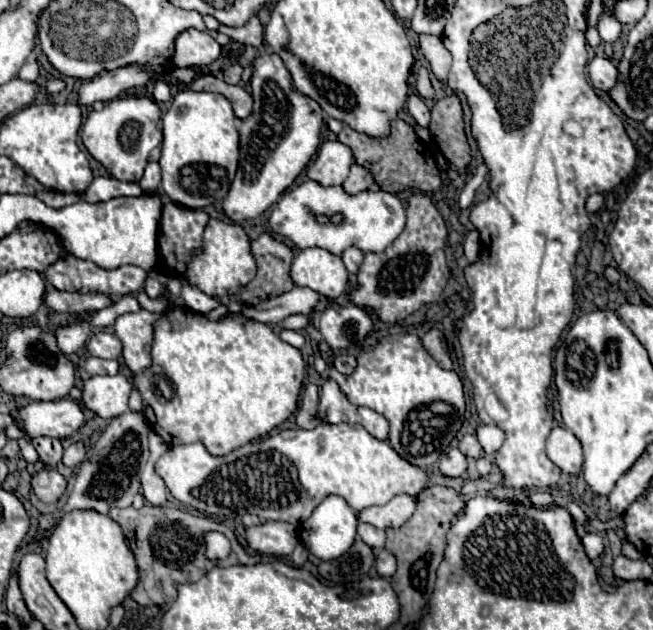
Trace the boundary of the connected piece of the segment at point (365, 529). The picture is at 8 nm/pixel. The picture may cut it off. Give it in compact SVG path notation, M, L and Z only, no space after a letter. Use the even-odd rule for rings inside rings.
M359 522L359 528L357 528L357 534L359 538L371 546L373 550L381 550L385 546L385 532L383 530L377 530L375 526L369 526L365 522Z

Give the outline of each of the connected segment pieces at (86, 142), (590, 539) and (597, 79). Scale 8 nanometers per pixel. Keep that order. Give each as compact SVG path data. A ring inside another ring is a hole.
M123 96L105 104L101 112L91 112L83 124L81 140L87 152L105 166L105 170L121 182L139 182L143 178L149 154L161 144L163 132L159 128L161 108L151 98Z
M587 532L583 536L583 546L585 546L585 552L587 552L589 558L597 558L597 556L603 554L603 542L601 542L601 538L597 534Z
M595 56L589 62L589 78L591 78L591 84L597 90L601 90L601 92L609 92L617 84L617 74L619 74L617 68L607 58Z

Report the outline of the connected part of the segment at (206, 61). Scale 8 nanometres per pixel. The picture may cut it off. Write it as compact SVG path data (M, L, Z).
M189 28L175 38L173 64L179 68L209 66L219 56L221 56L221 46L207 32Z

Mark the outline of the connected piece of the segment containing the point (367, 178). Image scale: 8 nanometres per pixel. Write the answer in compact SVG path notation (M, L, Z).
M353 164L353 166L351 166L351 172L349 172L349 176L347 176L347 180L343 182L343 190L345 190L347 194L359 194L359 192L367 190L371 184L373 184L371 174L369 174L365 168Z

